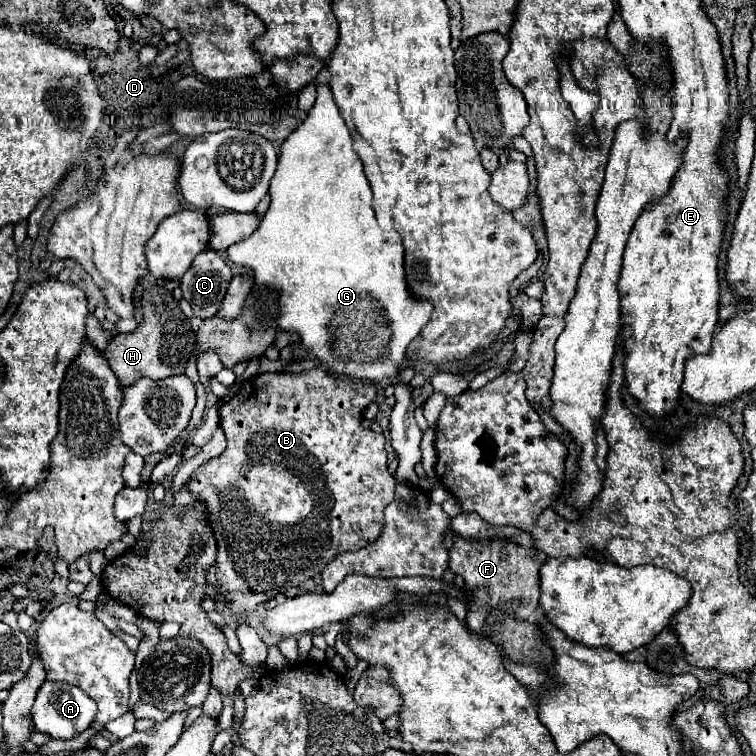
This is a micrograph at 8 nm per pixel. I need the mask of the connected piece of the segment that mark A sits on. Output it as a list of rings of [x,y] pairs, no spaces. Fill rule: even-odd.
[[[47,680],[37,692],[31,716],[33,716],[33,726],[37,732],[57,740],[73,740],[75,736],[79,736],[93,724],[95,712],[97,712],[97,704],[81,688]]]

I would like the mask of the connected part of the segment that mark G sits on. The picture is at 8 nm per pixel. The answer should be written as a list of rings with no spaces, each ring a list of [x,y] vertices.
[[[327,84],[317,86],[317,100],[307,112],[305,122],[283,142],[269,192],[271,206],[259,228],[249,238],[229,246],[229,260],[253,270],[255,282],[279,290],[279,328],[297,332],[301,336],[301,346],[315,354],[331,372],[353,380],[393,378],[397,404],[389,428],[391,446],[399,460],[395,480],[397,484],[419,486],[415,464],[421,460],[421,430],[413,418],[415,404],[411,400],[411,388],[407,384],[397,384],[397,364],[405,360],[409,342],[421,332],[423,324],[427,324],[433,306],[431,302],[413,300],[409,292],[403,276],[403,248],[395,242],[395,232],[385,232],[377,224],[371,186],[365,178],[361,158],[353,148],[349,128]]]

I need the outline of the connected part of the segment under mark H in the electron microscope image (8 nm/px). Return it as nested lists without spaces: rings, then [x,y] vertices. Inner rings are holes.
[[[155,286],[143,296],[143,322],[133,334],[119,334],[109,340],[105,358],[117,376],[121,388],[135,384],[135,380],[147,376],[151,380],[163,380],[167,376],[183,374],[185,364],[195,346],[195,332],[189,326],[189,320],[179,310],[179,304],[173,300],[171,292],[163,286]],[[165,332],[165,340],[163,340]]]

